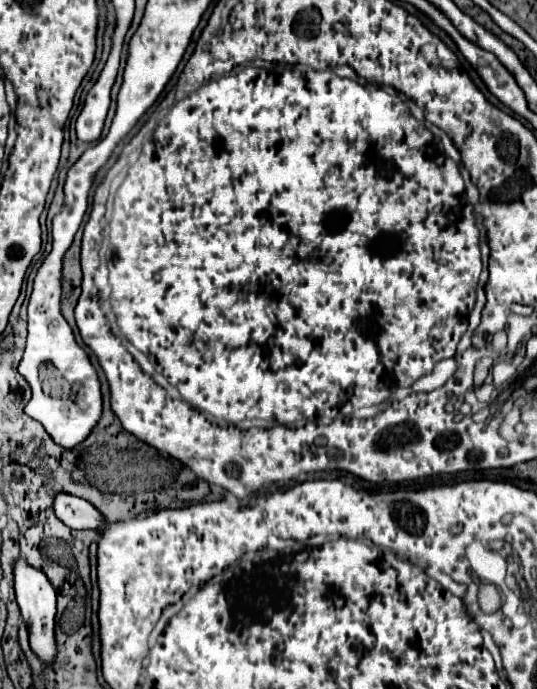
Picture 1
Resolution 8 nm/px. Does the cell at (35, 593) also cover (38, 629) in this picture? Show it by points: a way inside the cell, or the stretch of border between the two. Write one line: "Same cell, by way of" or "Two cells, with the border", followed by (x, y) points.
Same cell, by way of (33, 611)

